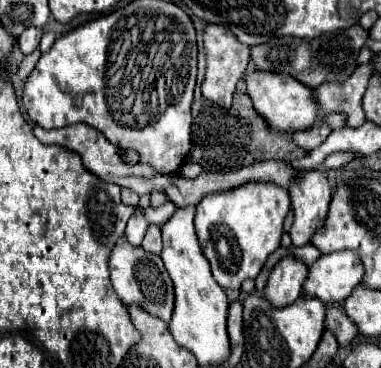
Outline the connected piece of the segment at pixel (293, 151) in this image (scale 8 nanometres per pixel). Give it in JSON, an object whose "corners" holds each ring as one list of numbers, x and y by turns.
{"corners":[[236,92,230,108,216,106,208,100,198,100,192,106,190,160,200,164,206,172,234,172,254,164,256,160,298,160,306,154,308,152,292,144,290,136,268,132,268,126,252,108,252,100,246,92]]}

